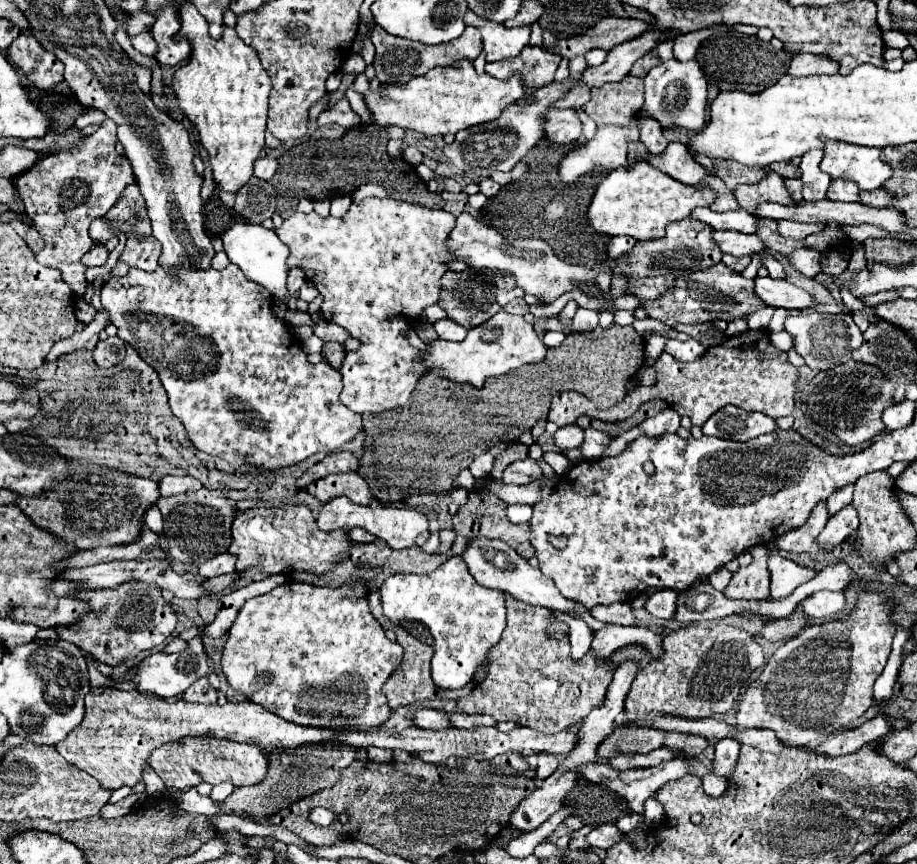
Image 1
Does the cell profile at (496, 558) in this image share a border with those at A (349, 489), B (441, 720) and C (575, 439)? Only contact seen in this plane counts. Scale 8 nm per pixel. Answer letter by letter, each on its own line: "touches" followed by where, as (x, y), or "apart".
A: apart
B: apart
C: apart

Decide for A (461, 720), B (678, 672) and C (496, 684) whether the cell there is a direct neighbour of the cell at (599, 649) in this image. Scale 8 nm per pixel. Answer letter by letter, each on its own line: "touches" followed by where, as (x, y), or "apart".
A: apart
B: touches (661, 650)
C: touches (598, 657)

